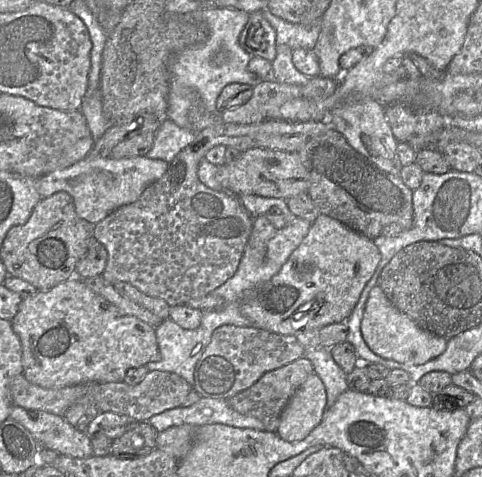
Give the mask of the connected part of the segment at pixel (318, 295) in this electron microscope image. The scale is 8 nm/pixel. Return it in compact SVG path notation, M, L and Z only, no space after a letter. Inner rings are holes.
M320 213L311 223L300 245L292 252L280 270L268 281L249 291L240 305L240 312L252 323L249 327L257 327L283 335L297 336L331 323L346 322L380 260L381 253L373 239Z

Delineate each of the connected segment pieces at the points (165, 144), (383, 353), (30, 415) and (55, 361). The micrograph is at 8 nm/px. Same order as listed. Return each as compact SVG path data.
M164 119L155 133L153 146L146 157L169 163L194 140L195 136L195 133L179 127L170 119Z
M378 285L369 293L361 321L361 333L368 347L378 356L414 365L424 364L441 355L448 342L447 339L420 328L392 304Z
M13 404L10 418L28 429L40 447L75 458L88 458L94 455L91 437L73 427L62 415L28 411Z
M78 276L23 298L11 323L22 345L23 374L28 381L43 388L122 382L128 370L161 360L155 327L121 311L90 289Z

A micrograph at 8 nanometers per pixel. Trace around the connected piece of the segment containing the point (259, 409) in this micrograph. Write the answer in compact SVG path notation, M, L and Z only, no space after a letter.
M301 357L278 369L265 373L248 389L227 399L228 404L242 415L259 419L265 430L276 432L280 424L281 414L297 389L312 375L314 368L305 357Z

